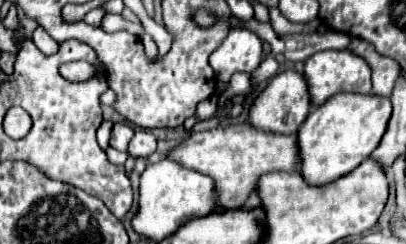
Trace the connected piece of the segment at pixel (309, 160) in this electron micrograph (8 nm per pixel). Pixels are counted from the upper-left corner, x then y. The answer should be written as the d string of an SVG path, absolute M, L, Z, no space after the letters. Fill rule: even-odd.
M336 94L324 106L310 112L298 128L298 172L304 182L322 186L352 172L378 146L390 114L390 98L374 94Z

